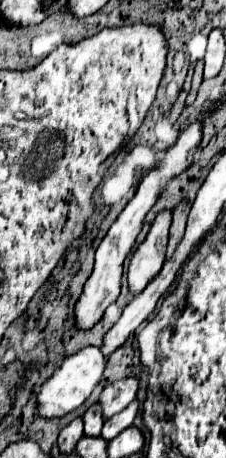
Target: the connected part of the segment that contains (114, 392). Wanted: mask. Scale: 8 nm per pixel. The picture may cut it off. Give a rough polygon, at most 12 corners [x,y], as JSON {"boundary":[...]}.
{"boundary":[[134,376],[108,384],[100,396],[104,418],[122,412],[140,390]]}

